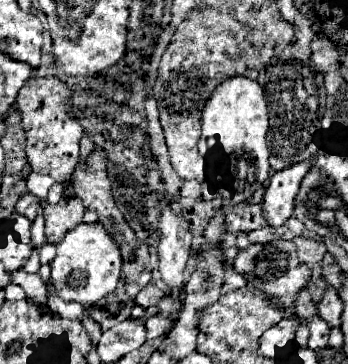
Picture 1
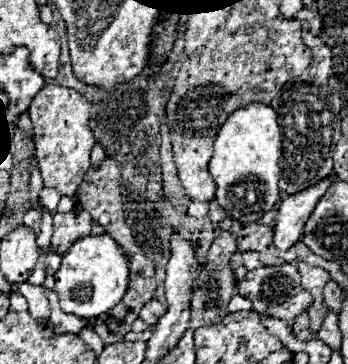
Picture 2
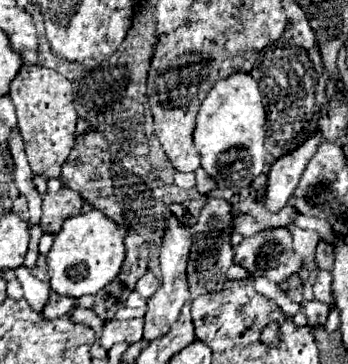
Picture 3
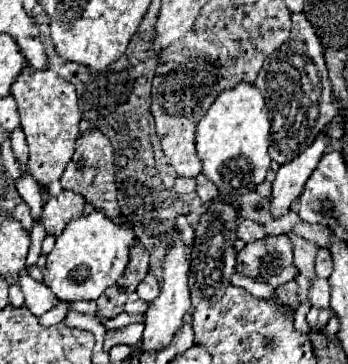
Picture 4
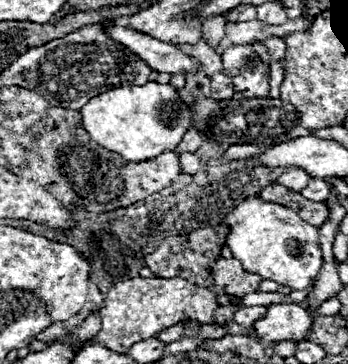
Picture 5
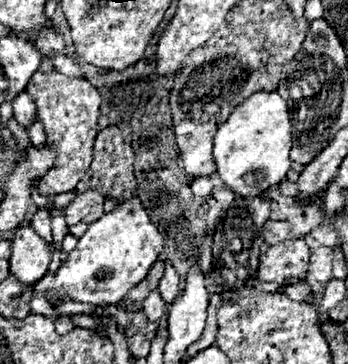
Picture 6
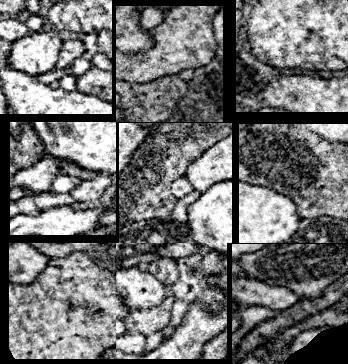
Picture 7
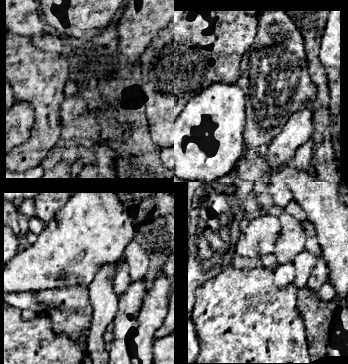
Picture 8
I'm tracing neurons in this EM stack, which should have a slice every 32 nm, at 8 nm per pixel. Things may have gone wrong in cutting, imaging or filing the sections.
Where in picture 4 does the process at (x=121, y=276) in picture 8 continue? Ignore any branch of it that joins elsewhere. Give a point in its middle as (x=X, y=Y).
(x=135, y=307)

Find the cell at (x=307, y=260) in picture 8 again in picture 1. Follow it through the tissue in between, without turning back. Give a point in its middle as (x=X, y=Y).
(x=330, y=309)

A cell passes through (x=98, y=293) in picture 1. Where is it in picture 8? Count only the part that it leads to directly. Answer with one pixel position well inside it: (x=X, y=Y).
(x=93, y=229)

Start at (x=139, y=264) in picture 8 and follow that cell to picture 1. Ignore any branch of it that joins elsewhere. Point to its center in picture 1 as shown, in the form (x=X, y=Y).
(x=149, y=297)

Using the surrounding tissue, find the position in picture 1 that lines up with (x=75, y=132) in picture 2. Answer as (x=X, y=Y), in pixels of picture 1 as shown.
(x=62, y=118)

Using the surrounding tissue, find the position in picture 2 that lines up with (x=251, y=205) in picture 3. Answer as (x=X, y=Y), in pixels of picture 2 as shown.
(x=261, y=237)

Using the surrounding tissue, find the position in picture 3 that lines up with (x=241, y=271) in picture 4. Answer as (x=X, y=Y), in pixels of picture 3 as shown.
(x=240, y=263)

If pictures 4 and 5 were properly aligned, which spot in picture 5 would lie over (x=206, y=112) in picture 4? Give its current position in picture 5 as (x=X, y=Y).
(x=114, y=153)

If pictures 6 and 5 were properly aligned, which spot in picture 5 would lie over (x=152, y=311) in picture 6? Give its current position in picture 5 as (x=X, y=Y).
(x=319, y=193)

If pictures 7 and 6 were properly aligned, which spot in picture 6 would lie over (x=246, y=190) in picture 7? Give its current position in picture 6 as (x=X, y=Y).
(x=228, y=130)

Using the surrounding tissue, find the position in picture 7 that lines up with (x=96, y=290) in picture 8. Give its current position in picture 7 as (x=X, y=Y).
(x=51, y=162)

